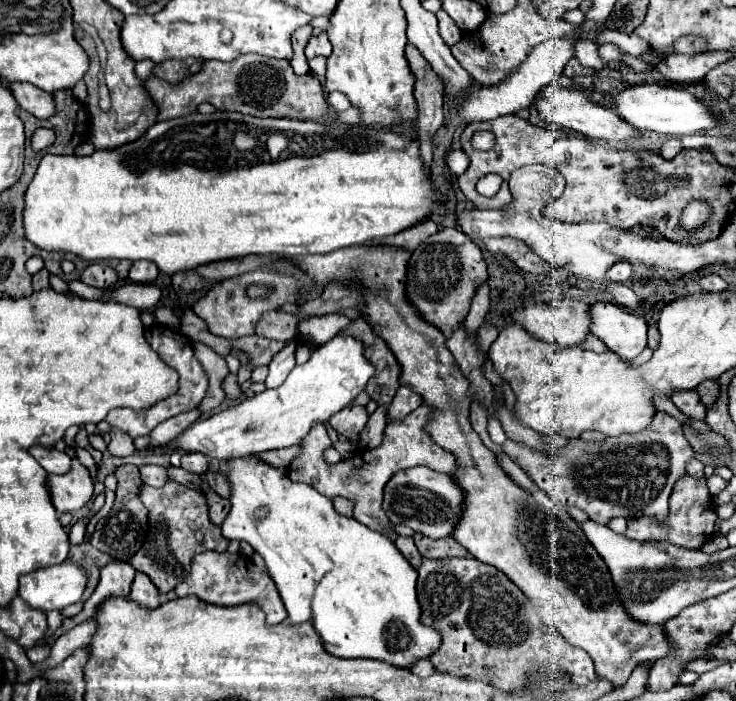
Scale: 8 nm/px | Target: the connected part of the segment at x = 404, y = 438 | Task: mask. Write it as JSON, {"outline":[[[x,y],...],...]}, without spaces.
{"outline":[[[423,404],[417,410],[413,410],[411,414],[407,414],[403,420],[389,420],[381,446],[377,446],[373,450],[363,450],[363,456],[357,454],[357,456],[345,458],[345,460],[339,460],[337,464],[325,462],[325,450],[331,446],[331,440],[329,440],[329,434],[325,432],[325,426],[315,426],[315,430],[311,430],[311,434],[301,442],[301,446],[305,446],[305,452],[291,462],[291,466],[287,468],[287,474],[295,482],[305,482],[305,484],[313,486],[327,498],[345,496],[345,498],[353,500],[355,502],[353,518],[363,522],[371,530],[385,534],[391,542],[395,542],[399,538],[399,534],[393,530],[393,524],[389,522],[387,514],[381,508],[383,488],[389,482],[389,478],[395,472],[407,470],[413,466],[427,466],[435,472],[445,472],[445,474],[453,474],[459,470],[459,462],[455,460],[455,454],[451,454],[449,450],[443,450],[425,432],[425,426],[431,420],[431,414],[435,414],[435,410],[431,410],[431,406],[427,406],[427,404]]]}

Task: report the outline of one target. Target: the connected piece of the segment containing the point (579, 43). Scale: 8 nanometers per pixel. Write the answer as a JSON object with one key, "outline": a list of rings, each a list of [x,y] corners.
{"outline":[[[585,38],[575,40],[573,56],[575,56],[583,66],[591,66],[591,68],[595,68],[595,70],[601,70],[601,68],[605,66],[605,62],[597,56],[597,44],[595,44],[593,40],[585,40]]]}

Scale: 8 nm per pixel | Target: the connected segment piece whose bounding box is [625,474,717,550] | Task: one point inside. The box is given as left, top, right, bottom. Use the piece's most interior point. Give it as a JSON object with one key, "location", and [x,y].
{"location":[693,513]}

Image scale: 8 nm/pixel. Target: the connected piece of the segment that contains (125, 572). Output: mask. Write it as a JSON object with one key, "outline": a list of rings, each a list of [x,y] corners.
{"outline":[[[113,560],[113,562],[105,564],[101,568],[99,584],[97,584],[95,592],[91,594],[91,598],[83,604],[83,610],[77,616],[73,616],[73,618],[65,618],[63,620],[63,624],[61,624],[63,632],[75,628],[77,624],[81,624],[85,620],[91,620],[95,616],[97,604],[103,602],[103,598],[109,598],[109,596],[127,598],[129,590],[131,590],[131,584],[133,584],[133,578],[135,578],[135,568],[129,562]]]}

